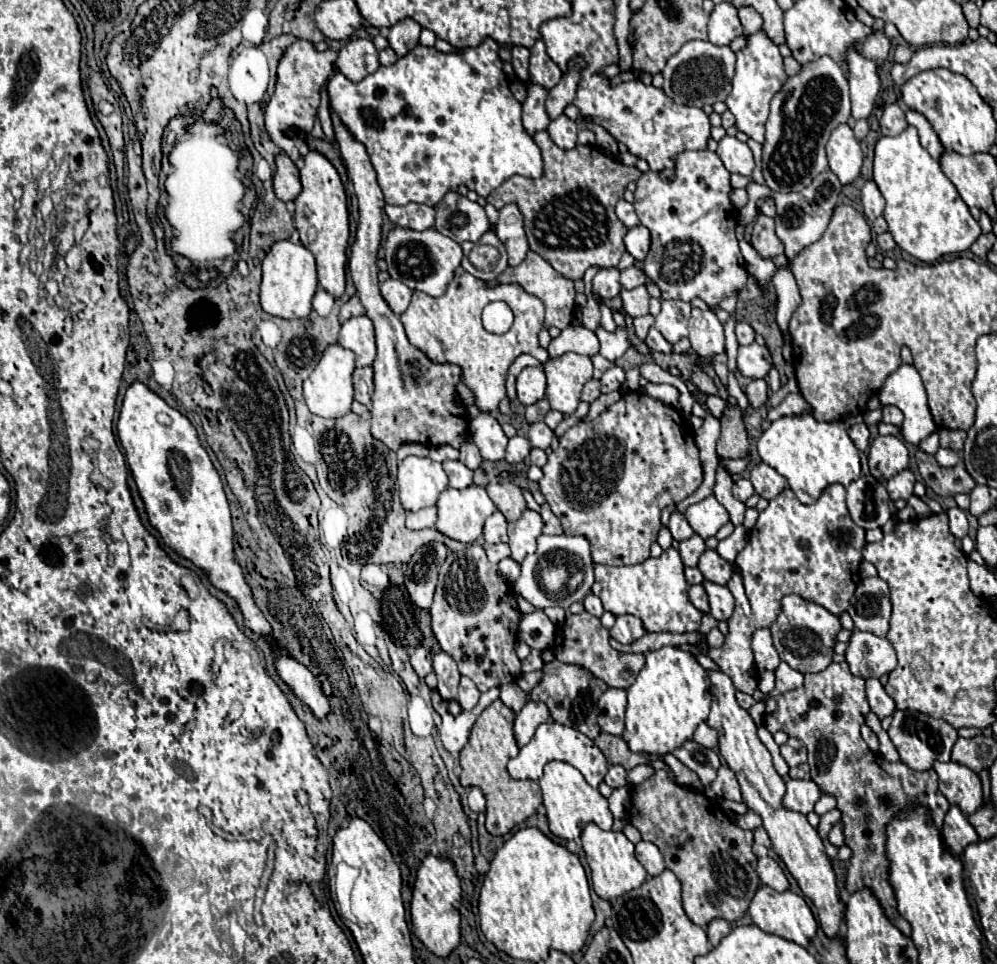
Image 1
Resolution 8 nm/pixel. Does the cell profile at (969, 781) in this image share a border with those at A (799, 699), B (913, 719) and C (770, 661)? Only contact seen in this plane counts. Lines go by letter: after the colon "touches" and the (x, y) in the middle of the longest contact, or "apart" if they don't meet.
A: touches (938, 787)
B: touches (941, 761)
C: apart

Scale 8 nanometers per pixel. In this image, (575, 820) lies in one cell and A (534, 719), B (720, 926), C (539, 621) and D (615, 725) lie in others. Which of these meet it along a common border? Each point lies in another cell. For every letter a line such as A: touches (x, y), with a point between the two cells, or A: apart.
A: apart
B: apart
C: apart
D: apart

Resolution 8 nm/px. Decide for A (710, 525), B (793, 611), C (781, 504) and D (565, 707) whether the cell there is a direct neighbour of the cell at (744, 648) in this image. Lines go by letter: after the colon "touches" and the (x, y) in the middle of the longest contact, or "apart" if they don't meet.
A: apart
B: apart
C: touches (748, 601)
D: apart

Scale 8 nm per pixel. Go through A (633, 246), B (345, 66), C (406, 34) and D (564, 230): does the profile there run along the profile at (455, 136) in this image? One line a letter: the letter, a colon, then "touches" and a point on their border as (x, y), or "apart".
A: apart
B: touches (359, 80)
C: touches (408, 51)
D: touches (521, 175)

